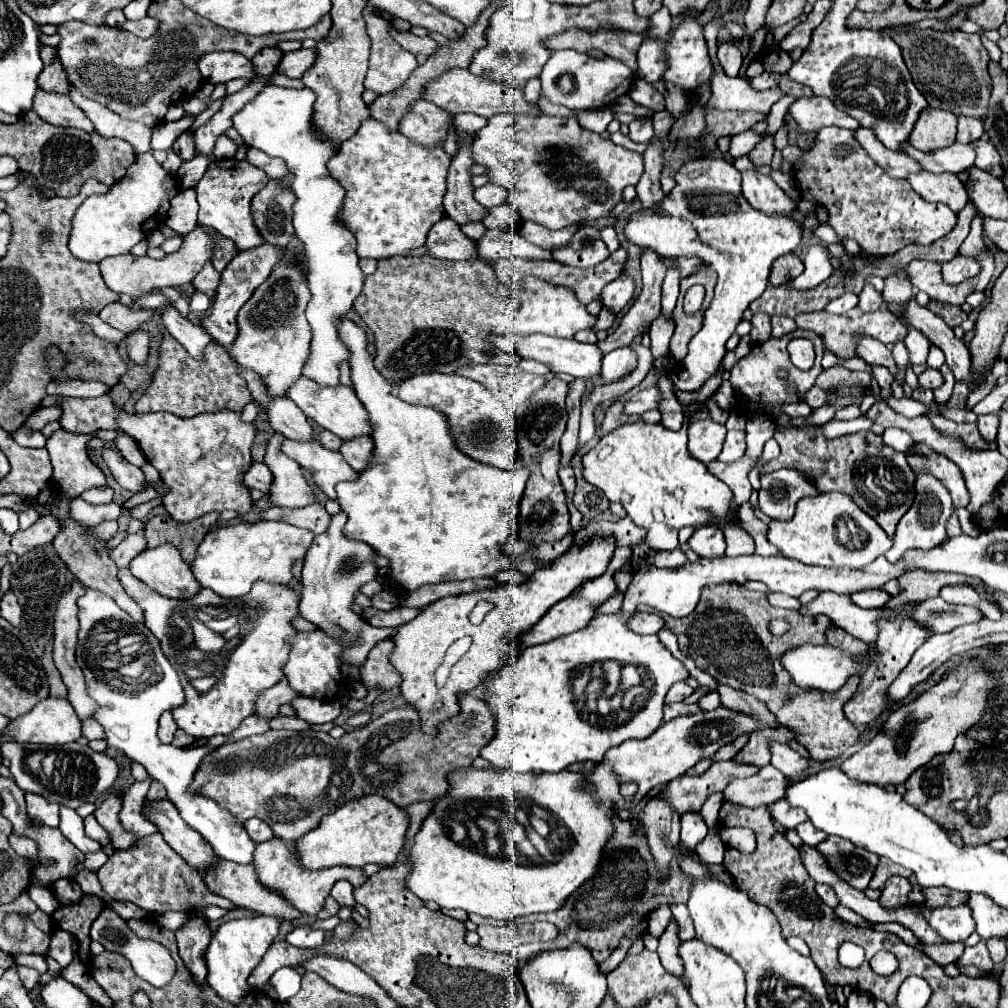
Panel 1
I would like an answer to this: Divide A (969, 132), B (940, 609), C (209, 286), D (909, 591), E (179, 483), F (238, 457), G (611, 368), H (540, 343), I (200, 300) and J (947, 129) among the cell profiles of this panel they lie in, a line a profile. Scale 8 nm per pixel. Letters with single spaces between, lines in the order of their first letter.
A
B
C
D
E F
G
H
I
J

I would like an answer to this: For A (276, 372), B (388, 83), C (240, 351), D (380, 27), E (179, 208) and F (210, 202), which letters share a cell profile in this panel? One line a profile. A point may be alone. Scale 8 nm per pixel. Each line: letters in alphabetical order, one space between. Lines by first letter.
A C
B D
E
F

